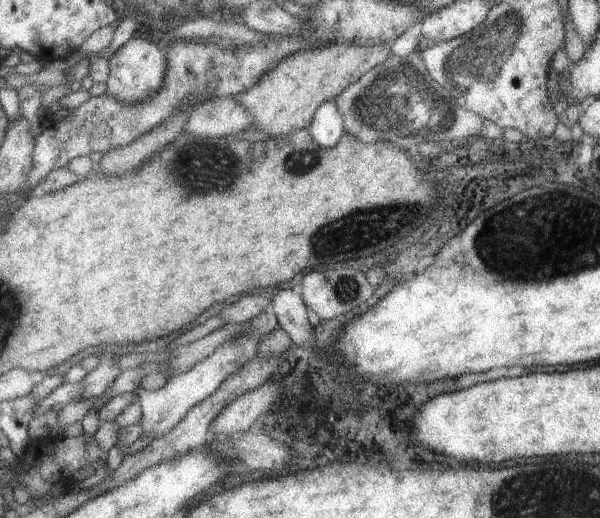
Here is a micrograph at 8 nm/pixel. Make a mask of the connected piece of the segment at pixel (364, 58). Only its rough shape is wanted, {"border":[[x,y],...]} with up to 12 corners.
{"border":[[391,43],[291,55],[237,95],[271,137],[317,111],[392,55]]}

